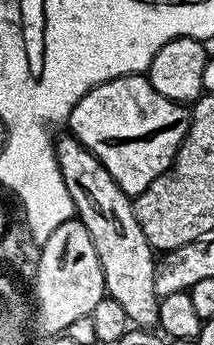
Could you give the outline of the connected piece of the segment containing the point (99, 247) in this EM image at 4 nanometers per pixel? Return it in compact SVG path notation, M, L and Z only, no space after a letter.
M72 135L58 136L57 162L63 175L63 183L67 183L67 191L73 200L76 216L87 227L91 239L95 243L95 251L99 255L99 263L103 267L105 292L115 303L127 311L127 319L143 329L153 329L157 325L158 295L155 291L155 271L157 261L155 251L147 243L147 235L143 235L143 227L139 227L139 219L135 219L135 211L130 194L124 193L111 179L111 171L103 167L103 163L90 149L83 147Z

